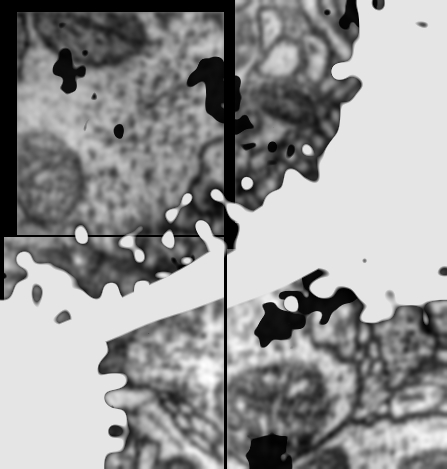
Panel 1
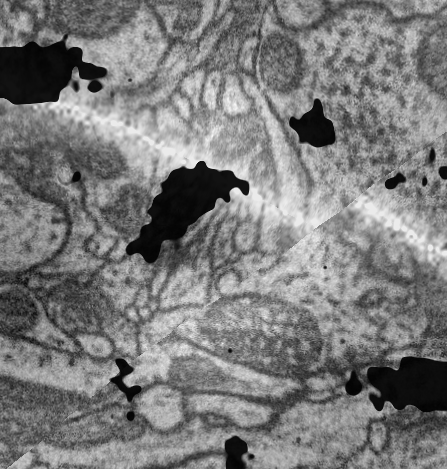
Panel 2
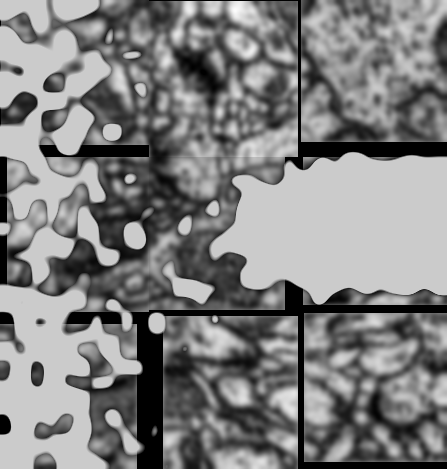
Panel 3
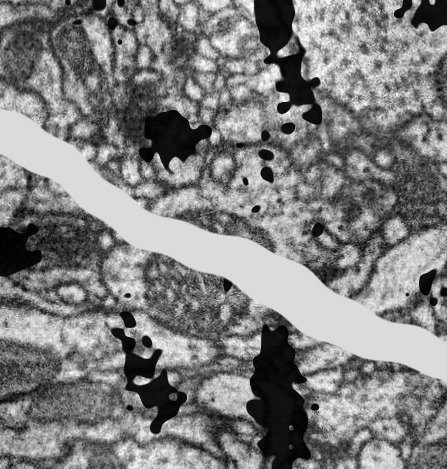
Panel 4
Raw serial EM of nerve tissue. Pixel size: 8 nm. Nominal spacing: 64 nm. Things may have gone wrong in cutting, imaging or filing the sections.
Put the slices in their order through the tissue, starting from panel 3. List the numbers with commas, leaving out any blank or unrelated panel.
3, 4, 2, 1

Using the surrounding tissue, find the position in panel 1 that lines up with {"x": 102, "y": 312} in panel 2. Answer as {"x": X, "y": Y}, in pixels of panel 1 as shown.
{"x": 408, "y": 367}

